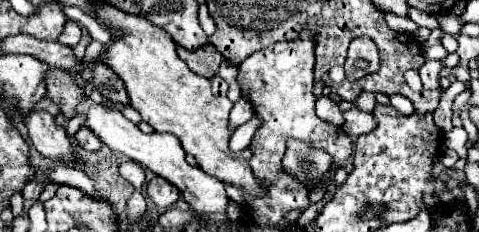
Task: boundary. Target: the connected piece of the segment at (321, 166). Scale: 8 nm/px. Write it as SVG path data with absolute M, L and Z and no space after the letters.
M299 140L287 142L287 152L283 158L283 168L295 174L309 190L313 190L321 178L329 172L331 158L327 152L311 148Z

